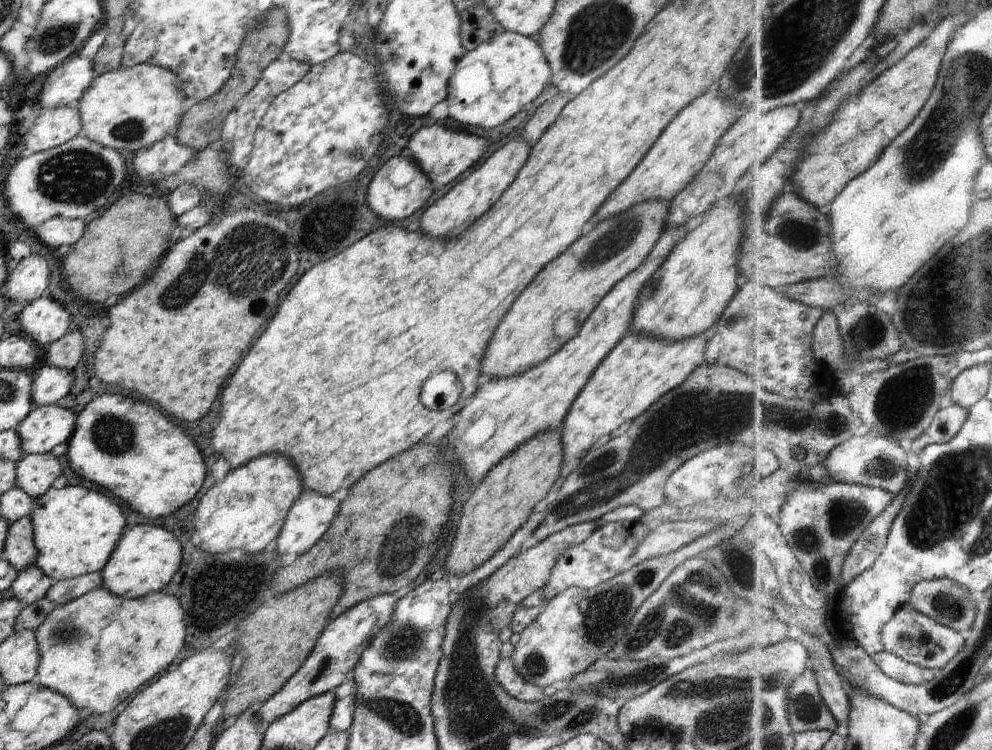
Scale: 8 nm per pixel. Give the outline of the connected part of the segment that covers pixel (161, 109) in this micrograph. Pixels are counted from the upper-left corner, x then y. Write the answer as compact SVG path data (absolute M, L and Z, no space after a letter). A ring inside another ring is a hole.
M142 63L132 68L121 66L96 76L75 106L80 113L83 136L119 152L121 150L136 152L149 147L157 140L175 134L182 118L179 114L182 102L186 98L181 90L181 81L172 71Z

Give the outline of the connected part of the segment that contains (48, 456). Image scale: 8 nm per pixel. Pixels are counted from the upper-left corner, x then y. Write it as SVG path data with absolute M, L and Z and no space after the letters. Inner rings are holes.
M51 453L24 455L16 462L15 486L32 498L42 496L58 476L63 474L65 463Z

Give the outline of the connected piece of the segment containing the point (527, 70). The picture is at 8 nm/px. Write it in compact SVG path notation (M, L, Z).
M503 30L494 40L482 42L458 61L445 100L449 116L460 124L490 130L516 116L524 104L542 94L546 84L551 83L551 76L550 65L538 42L529 36Z

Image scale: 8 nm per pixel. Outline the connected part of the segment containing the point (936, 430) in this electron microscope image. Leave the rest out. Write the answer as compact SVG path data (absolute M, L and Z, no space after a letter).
M954 402L952 406L943 408L938 413L938 420L934 420L928 430L928 434L932 436L932 442L944 444L956 438L964 428L964 424L968 422L968 412L970 412L968 408Z

